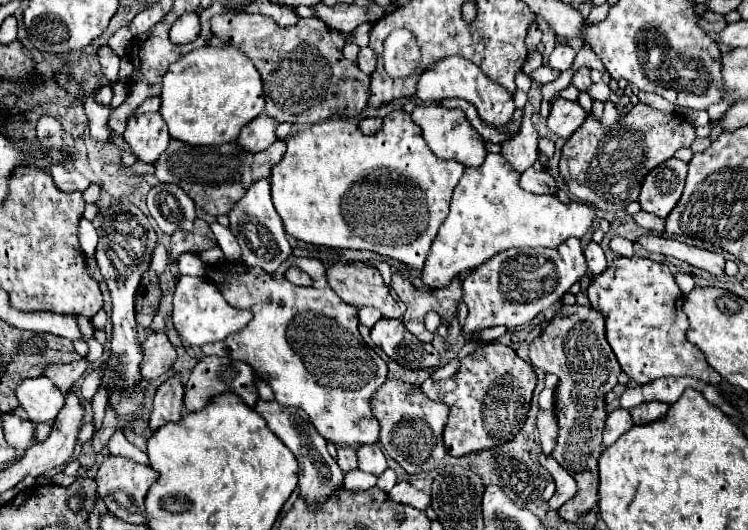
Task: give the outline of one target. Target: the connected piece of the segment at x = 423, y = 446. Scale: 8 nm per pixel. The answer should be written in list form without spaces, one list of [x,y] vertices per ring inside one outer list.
[[[390,378],[374,392],[372,410],[380,424],[380,442],[384,452],[408,474],[430,472],[444,460],[446,448],[442,442],[442,430],[446,428],[446,418],[450,414],[450,408],[444,402],[426,398],[426,394],[422,394],[422,390],[414,384]]]

